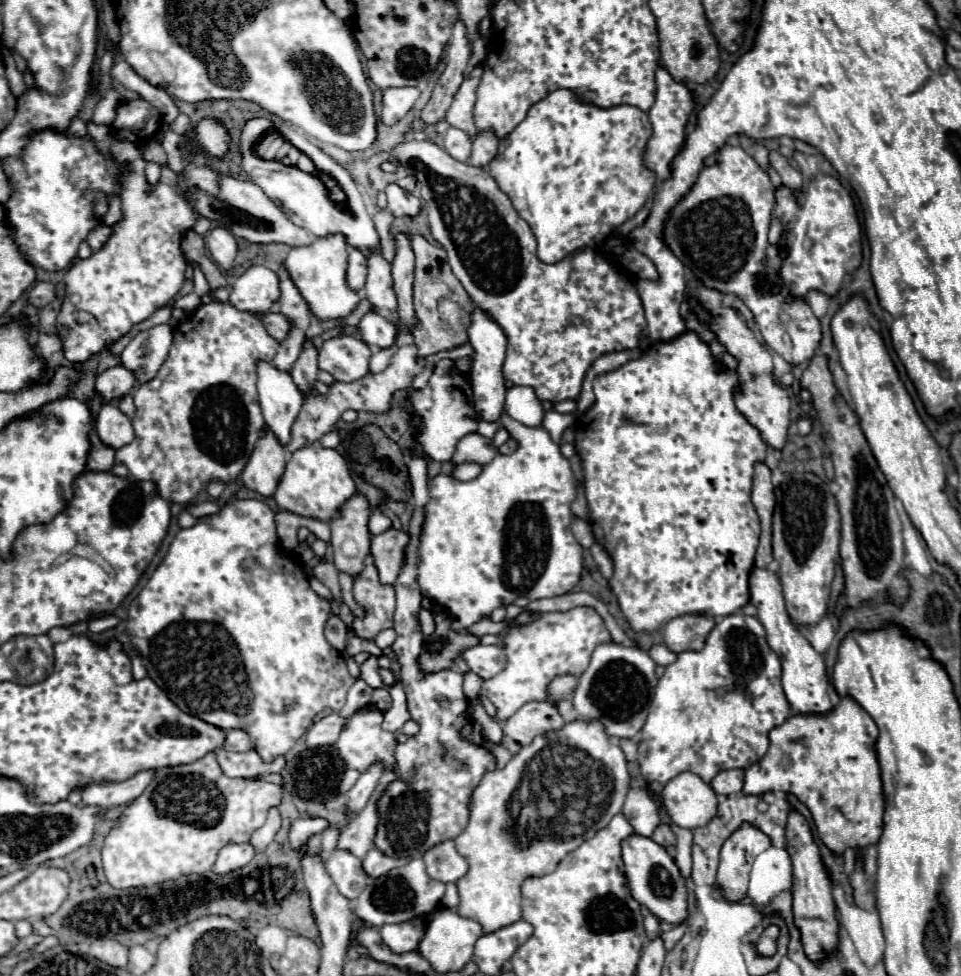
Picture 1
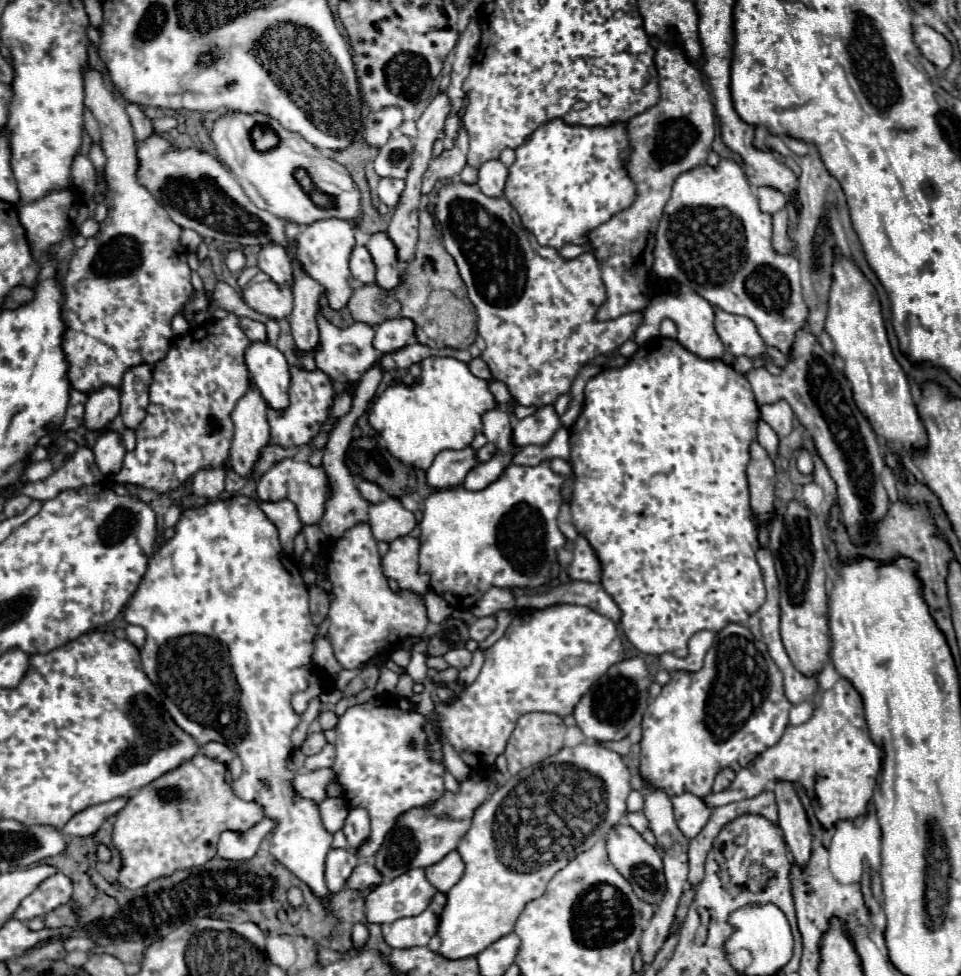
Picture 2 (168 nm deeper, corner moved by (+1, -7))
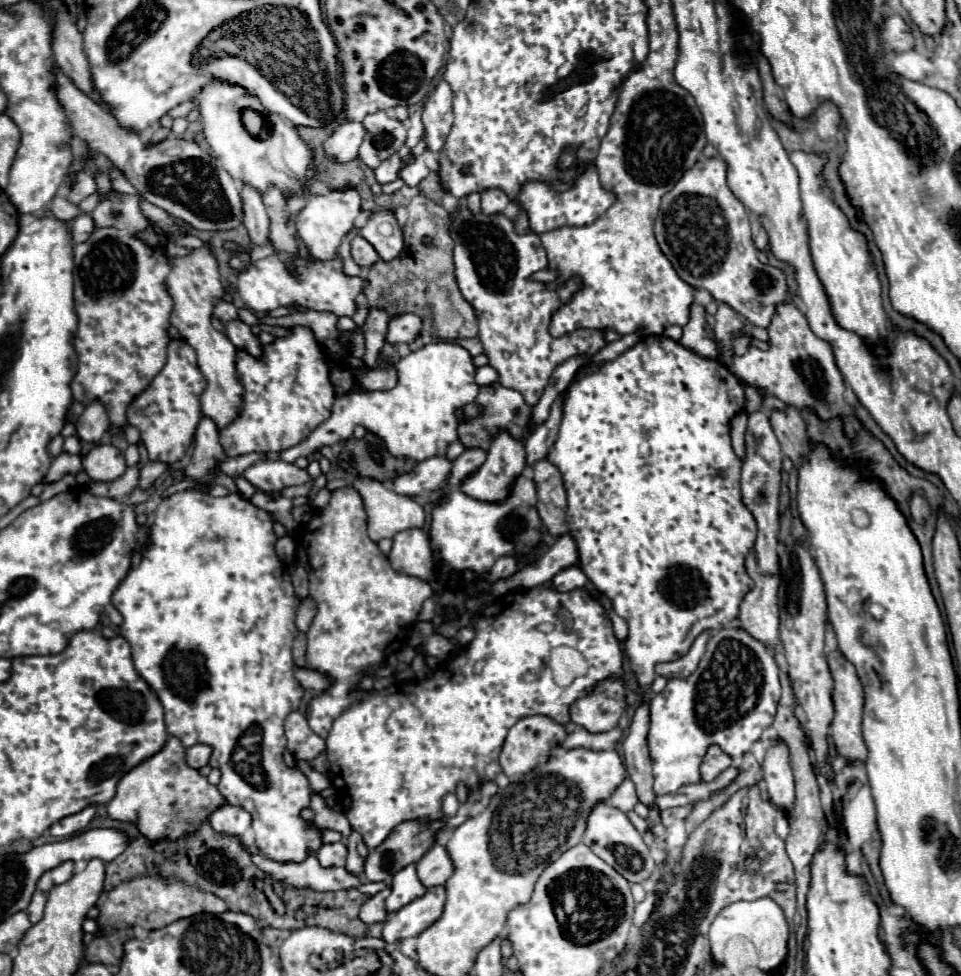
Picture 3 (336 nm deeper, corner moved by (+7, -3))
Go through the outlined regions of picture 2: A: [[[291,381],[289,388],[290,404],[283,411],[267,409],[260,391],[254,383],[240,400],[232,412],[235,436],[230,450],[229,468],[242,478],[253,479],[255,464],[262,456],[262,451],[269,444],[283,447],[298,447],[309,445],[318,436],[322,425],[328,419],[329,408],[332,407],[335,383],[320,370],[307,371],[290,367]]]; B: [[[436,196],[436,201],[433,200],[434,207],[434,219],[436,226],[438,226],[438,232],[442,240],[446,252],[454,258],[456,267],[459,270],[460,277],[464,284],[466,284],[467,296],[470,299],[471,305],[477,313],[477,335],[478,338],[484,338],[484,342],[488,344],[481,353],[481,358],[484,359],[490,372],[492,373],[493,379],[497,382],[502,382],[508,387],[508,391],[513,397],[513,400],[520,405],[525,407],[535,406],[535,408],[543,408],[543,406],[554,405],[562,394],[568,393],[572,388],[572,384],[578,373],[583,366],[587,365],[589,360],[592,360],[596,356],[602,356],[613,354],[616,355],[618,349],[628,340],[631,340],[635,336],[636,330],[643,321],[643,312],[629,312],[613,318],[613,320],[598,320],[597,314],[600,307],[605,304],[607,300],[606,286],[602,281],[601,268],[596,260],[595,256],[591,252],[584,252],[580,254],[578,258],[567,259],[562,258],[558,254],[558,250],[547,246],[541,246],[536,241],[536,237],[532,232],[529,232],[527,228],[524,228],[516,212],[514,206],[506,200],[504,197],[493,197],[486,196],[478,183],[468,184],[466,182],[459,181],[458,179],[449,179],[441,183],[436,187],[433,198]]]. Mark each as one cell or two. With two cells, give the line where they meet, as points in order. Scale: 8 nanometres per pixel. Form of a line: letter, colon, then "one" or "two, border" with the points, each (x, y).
A: two, border (267, 409), (266, 422), (269, 425), (270, 443)
B: one

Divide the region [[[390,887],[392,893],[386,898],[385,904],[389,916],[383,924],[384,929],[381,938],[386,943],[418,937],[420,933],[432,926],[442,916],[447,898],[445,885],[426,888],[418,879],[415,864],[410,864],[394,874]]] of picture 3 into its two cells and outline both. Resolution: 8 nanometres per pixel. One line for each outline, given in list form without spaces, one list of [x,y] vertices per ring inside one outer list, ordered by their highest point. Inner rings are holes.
[[[410,864],[394,874],[390,887],[392,893],[386,898],[385,904],[389,914],[397,912],[416,898],[421,898],[427,889],[418,879],[415,864]]]
[[[445,885],[427,888],[424,896],[389,914],[383,924],[381,939],[394,943],[418,937],[442,916],[446,898]]]

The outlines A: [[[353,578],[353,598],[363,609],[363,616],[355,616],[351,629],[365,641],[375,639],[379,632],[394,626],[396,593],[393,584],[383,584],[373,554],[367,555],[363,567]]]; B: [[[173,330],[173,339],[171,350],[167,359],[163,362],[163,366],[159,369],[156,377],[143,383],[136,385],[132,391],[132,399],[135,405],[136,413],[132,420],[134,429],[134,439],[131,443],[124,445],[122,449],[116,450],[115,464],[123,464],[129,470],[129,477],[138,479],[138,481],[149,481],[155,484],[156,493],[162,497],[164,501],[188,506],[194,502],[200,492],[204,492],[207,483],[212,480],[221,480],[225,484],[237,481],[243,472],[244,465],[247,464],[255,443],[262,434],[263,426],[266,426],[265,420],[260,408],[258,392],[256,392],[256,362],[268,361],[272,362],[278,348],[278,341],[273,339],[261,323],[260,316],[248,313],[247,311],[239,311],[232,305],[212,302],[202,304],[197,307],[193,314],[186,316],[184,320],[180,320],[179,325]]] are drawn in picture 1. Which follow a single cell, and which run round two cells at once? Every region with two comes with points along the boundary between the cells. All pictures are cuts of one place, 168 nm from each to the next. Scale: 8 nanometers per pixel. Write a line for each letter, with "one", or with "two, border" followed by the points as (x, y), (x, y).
A: one
B: one

